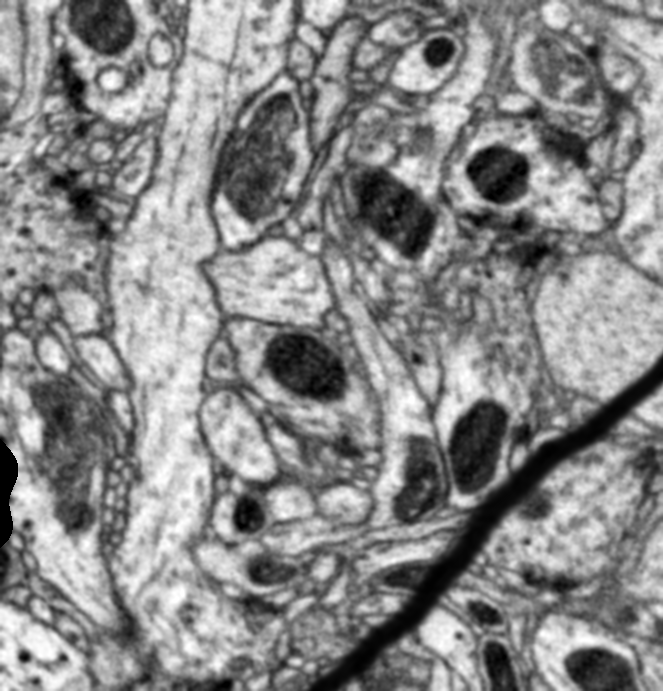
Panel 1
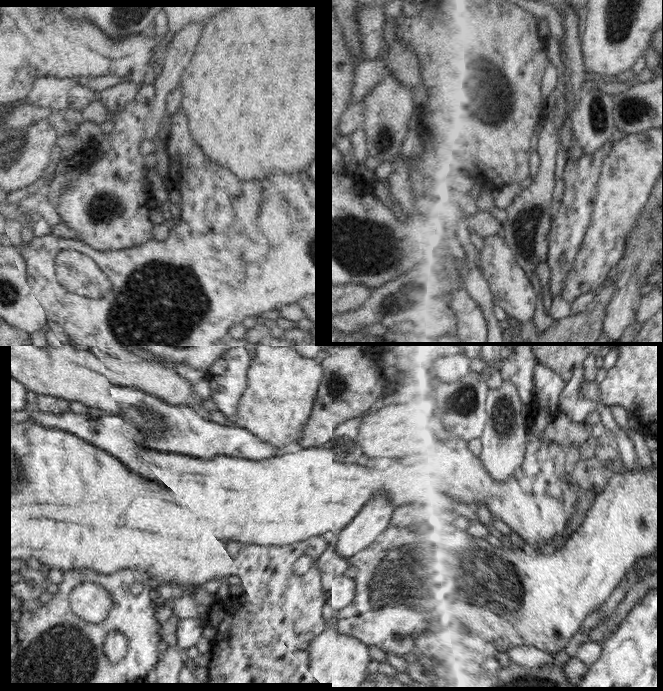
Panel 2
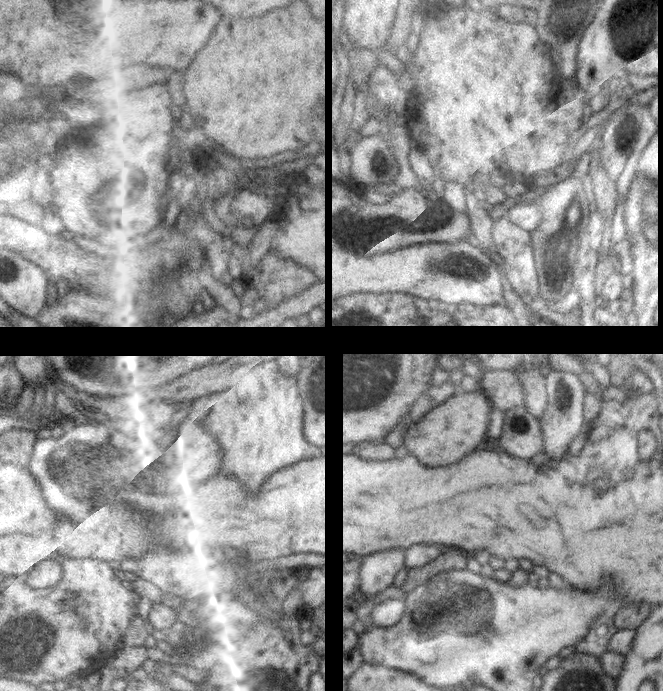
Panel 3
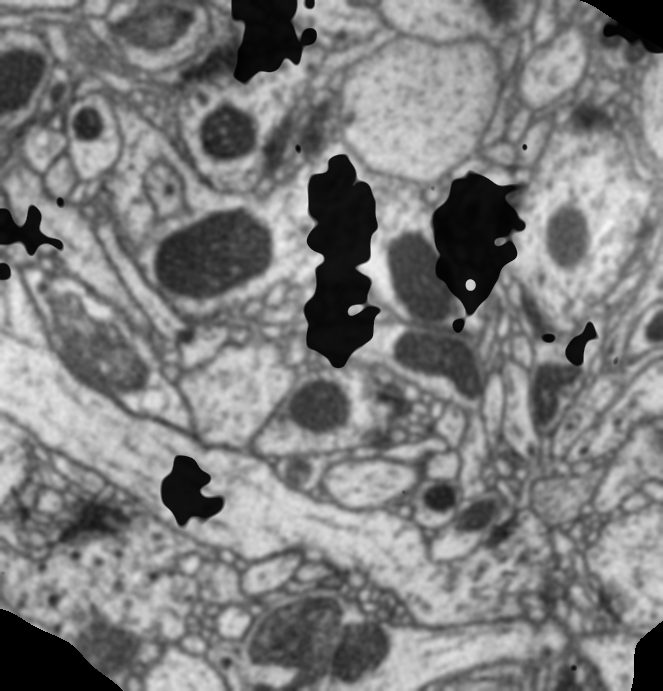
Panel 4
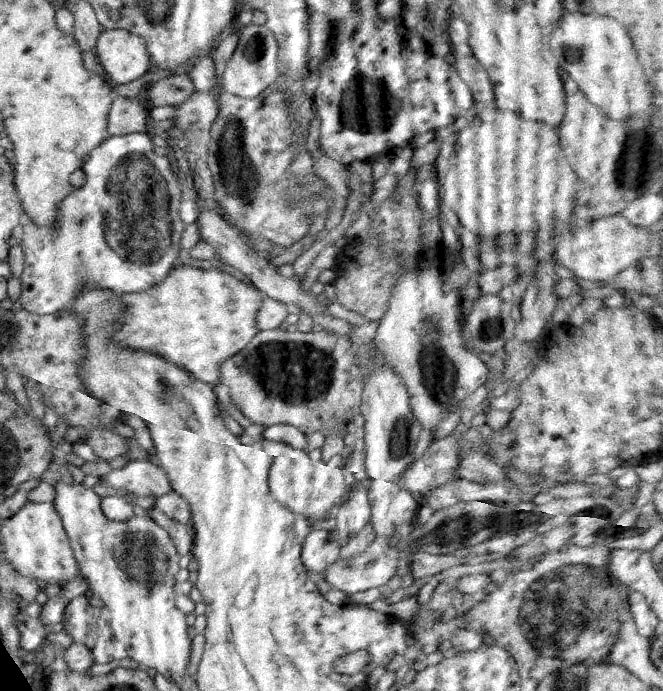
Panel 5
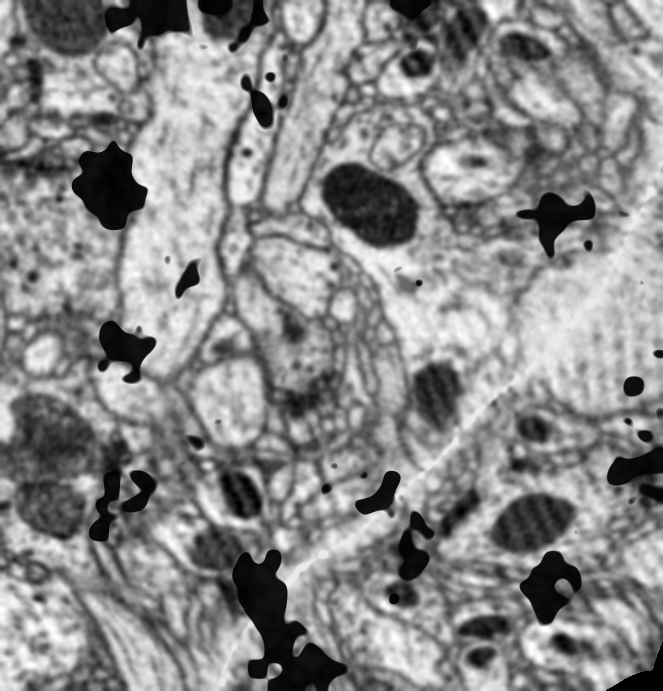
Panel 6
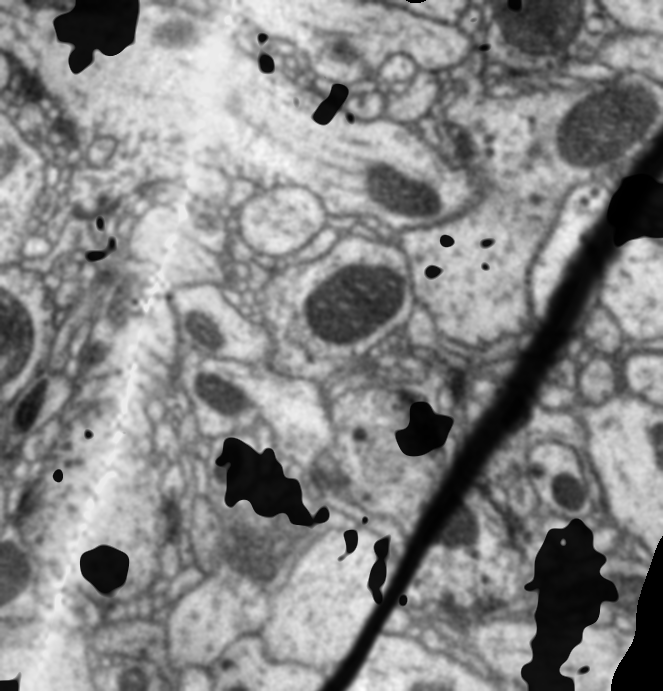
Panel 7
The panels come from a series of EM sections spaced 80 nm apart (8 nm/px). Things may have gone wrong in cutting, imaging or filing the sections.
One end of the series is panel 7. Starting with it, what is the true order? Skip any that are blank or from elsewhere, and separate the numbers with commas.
7, 5, 3, 1, 4, 2, 6

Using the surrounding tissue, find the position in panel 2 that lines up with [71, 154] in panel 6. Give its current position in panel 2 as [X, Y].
[195, 639]

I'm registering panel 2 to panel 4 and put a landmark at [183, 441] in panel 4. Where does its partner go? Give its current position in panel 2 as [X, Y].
[254, 465]

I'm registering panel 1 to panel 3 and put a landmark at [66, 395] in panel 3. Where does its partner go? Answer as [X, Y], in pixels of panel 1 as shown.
[342, 113]

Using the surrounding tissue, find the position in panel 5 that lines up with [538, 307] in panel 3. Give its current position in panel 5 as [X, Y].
[420, 525]

